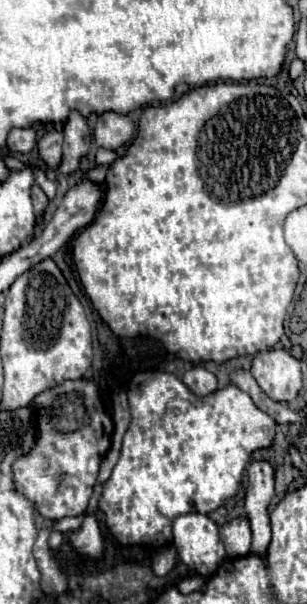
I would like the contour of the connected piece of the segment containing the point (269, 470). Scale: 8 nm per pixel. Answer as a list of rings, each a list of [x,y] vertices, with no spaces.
[[[267,460],[251,462],[247,474],[249,474],[249,486],[245,496],[245,512],[251,520],[253,530],[251,552],[263,554],[271,540],[267,506],[273,498],[273,466]]]

